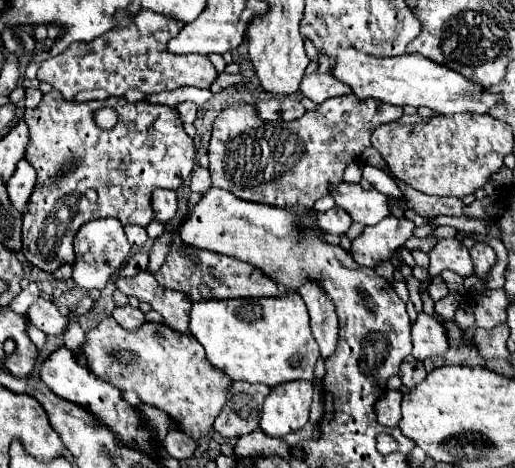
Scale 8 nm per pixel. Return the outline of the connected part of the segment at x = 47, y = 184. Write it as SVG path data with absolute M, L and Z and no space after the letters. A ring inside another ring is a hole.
M56 89L46 93L38 107L26 109L24 123L28 125L28 145L26 161L36 169L36 185L22 213L22 253L38 269L54 273L64 263L74 263L72 239L82 223L90 219L118 217L122 225L142 225L146 227L154 213L150 209L150 195L154 189L178 189L184 179L190 177L194 167L194 141L186 135L184 125L174 117L174 109L156 103L128 103L124 97L108 97L106 101L86 101L74 103L66 101ZM102 107L112 107L118 113L118 123L114 129L104 131L96 125L94 113ZM94 187L98 191L98 201L90 203L84 193Z

